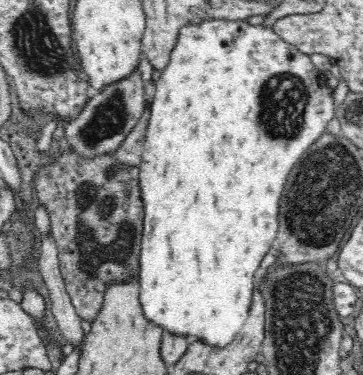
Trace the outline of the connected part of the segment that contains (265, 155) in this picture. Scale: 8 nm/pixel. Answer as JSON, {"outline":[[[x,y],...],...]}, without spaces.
{"outline":[[[212,19],[204,22],[199,22],[197,25],[186,25],[184,28],[180,29],[180,32],[177,34],[177,41],[172,49],[172,52],[169,56],[169,61],[166,63],[166,66],[163,68],[163,71],[160,74],[160,77],[155,82],[156,90],[154,94],[154,100],[151,103],[151,113],[149,118],[149,123],[147,124],[147,131],[144,141],[144,148],[142,153],[142,160],[139,164],[139,185],[141,197],[143,200],[144,207],[144,218],[143,218],[143,234],[141,242],[141,251],[139,252],[139,302],[143,308],[143,314],[152,324],[160,326],[160,329],[166,332],[172,332],[173,334],[178,334],[179,336],[187,336],[190,344],[192,340],[194,341],[204,341],[205,344],[211,346],[212,349],[221,349],[222,346],[226,346],[230,343],[230,340],[242,330],[242,325],[245,324],[246,318],[249,314],[250,306],[252,306],[252,290],[254,290],[254,274],[260,266],[260,260],[270,252],[270,248],[274,246],[274,240],[276,240],[279,222],[278,218],[278,200],[280,200],[280,192],[282,192],[282,186],[286,182],[286,176],[288,172],[292,170],[292,164],[298,160],[298,156],[306,150],[306,148],[312,148],[312,144],[320,138],[321,134],[326,131],[326,126],[328,122],[335,117],[335,107],[334,107],[334,96],[333,91],[328,86],[325,75],[318,70],[318,68],[310,61],[310,55],[300,52],[300,49],[292,44],[288,44],[282,37],[278,36],[278,33],[269,27],[266,24],[254,25],[248,22],[248,19],[242,20],[232,20],[232,19]]]}

